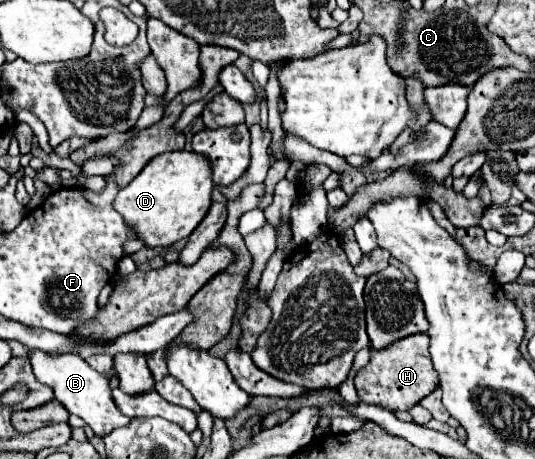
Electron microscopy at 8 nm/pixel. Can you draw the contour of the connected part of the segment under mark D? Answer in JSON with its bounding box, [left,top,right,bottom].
[114,150,212,246]

